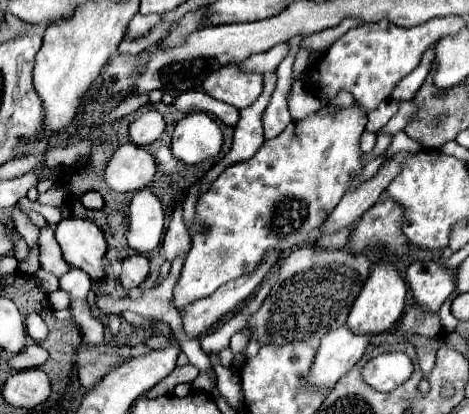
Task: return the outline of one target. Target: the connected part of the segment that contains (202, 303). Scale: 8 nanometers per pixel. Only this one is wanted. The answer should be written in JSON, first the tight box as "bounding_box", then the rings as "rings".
{"bounding_box":[181,250,281,338],"rings":[[[281,250],[277,252],[267,252],[265,258],[255,266],[255,270],[247,272],[245,276],[239,276],[237,280],[233,280],[233,284],[225,284],[225,288],[219,288],[217,292],[213,292],[213,296],[207,296],[205,300],[197,300],[193,304],[187,304],[183,310],[181,310],[181,320],[183,320],[183,330],[189,338],[199,338],[201,334],[209,332],[215,328],[215,324],[219,324],[219,320],[231,312],[235,312],[239,308],[239,304],[243,304],[255,290],[257,286],[261,284],[261,280],[265,278],[265,274],[275,266],[275,262],[279,260],[281,256]]]}

